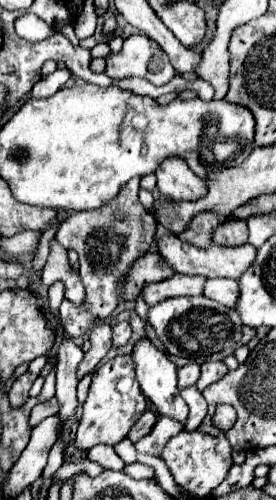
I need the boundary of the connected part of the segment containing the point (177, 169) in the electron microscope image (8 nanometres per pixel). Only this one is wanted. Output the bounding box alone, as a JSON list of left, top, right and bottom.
[156,158,208,202]

